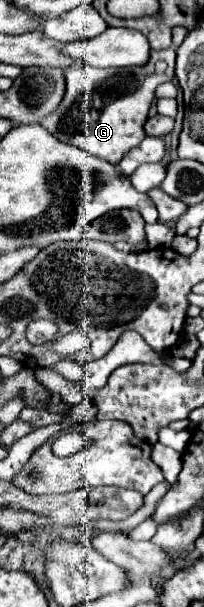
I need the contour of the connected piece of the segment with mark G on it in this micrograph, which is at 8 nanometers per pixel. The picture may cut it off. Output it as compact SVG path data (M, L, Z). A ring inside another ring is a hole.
M174 28L172 48L150 52L150 62L142 68L92 68L86 64L74 64L64 70L66 76L66 94L60 106L44 118L40 124L52 132L58 140L74 144L92 156L116 164L136 148L144 138L144 120L148 118L150 104L154 100L154 90L162 82L174 78L176 48L182 44L188 34L186 28Z

